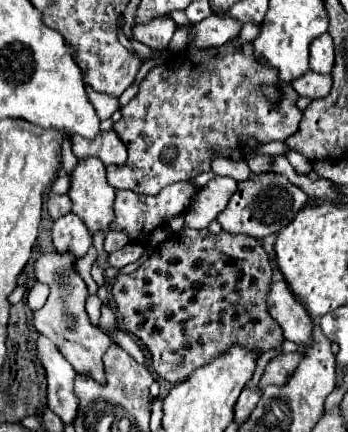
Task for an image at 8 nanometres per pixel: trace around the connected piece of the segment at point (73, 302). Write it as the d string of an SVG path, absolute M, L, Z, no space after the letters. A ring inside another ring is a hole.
M41 254L35 262L35 276L39 282L49 284L51 294L47 304L39 312L35 312L33 326L59 348L59 352L69 360L77 374L89 376L103 386L107 382L103 354L111 346L111 338L89 322L89 316L85 312L85 298L89 296L89 292L81 276L73 270L73 260L75 258L69 258L69 254Z

